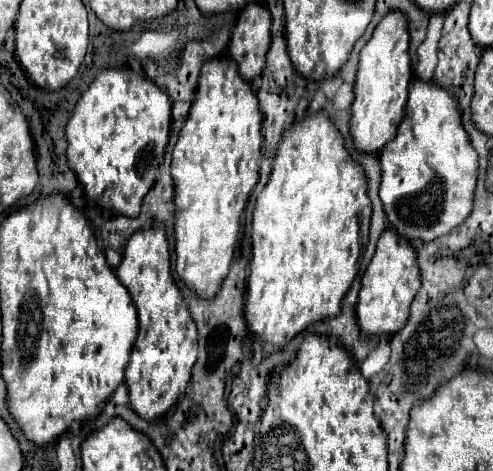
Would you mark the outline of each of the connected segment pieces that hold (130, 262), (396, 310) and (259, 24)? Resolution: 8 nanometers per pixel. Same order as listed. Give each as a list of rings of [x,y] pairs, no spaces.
[[[164,229],[136,231],[126,243],[116,277],[128,289],[138,311],[138,337],[126,367],[128,399],[130,407],[142,419],[152,421],[162,417],[178,401],[176,397],[186,391],[198,349],[196,325],[170,273],[168,239]]]
[[[386,229],[380,235],[376,253],[362,275],[362,287],[356,303],[356,319],[360,333],[366,337],[392,337],[394,333],[398,333],[408,319],[408,309],[418,289],[420,269],[416,261],[416,251],[412,249],[412,245],[408,245],[408,241],[396,237],[390,229]]]
[[[260,3],[246,5],[232,31],[228,55],[238,65],[240,75],[252,81],[262,73],[266,65],[266,53],[270,47],[270,11]]]

